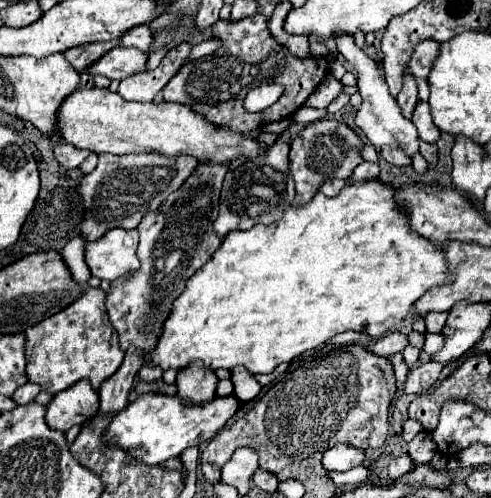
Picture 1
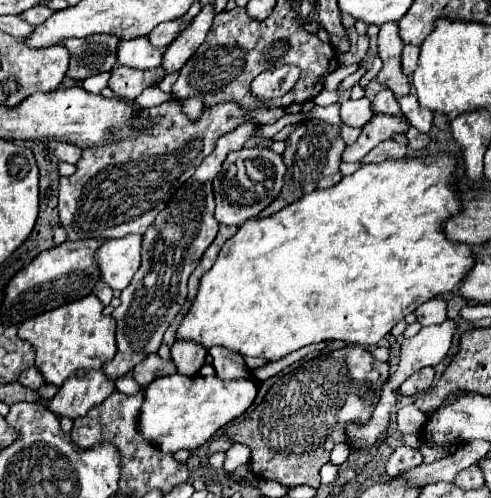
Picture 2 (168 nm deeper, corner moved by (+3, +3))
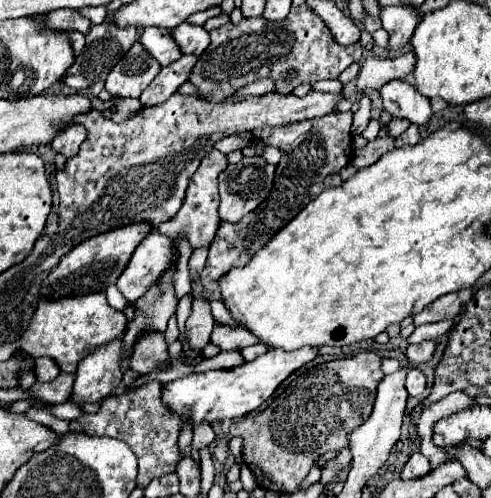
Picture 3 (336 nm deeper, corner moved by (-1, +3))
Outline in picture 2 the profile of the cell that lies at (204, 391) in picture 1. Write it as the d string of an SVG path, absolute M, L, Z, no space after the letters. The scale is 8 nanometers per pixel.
M176 341L172 345L172 361L178 367L178 373L184 377L196 377L200 369L206 365L206 349L190 341Z

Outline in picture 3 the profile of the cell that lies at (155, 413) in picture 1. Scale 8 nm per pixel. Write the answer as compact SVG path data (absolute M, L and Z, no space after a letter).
M278 347L268 349L264 355L256 357L254 361L242 363L232 369L196 373L196 375L186 375L182 379L176 379L162 389L162 397L168 409L180 415L182 421L192 417L192 425L202 421L212 423L216 419L224 421L224 419L242 417L250 411L256 411L288 375L292 375L296 369L316 359L316 355L318 355L316 347L302 347L296 351L284 351Z

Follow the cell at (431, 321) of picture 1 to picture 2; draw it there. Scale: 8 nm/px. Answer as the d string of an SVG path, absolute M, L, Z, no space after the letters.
M436 297L436 299L430 299L430 301L422 303L416 309L416 317L424 327L434 325L434 323L442 323L446 319L446 301Z

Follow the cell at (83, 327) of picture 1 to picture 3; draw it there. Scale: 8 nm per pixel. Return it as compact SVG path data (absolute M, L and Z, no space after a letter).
M90 293L84 297L64 297L64 299L40 299L38 301L38 309L30 321L30 325L26 327L22 339L18 341L18 347L24 349L26 353L30 353L30 357L52 357L58 365L60 371L66 373L76 373L76 365L82 357L86 357L92 349L120 337L126 329L126 315L112 309L106 301L104 293Z

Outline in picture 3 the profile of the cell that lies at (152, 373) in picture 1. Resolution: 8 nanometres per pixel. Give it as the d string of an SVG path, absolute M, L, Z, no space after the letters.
M210 301L210 304L211 313L214 316L216 322L227 324L231 327L238 327L238 323L232 319L229 311L225 308L224 304L221 301Z

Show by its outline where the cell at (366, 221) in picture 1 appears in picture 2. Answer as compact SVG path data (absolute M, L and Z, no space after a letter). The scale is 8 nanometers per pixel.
M436 155L432 159L400 159L400 161L368 163L368 165L362 165L358 171L354 171L352 175L342 177L342 181L336 183L334 187L314 189L312 193L296 199L292 205L286 205L274 215L268 215L264 219L254 217L244 221L244 225L222 245L214 267L208 273L204 273L204 277L200 279L198 293L192 299L184 319L180 321L176 329L176 339L196 341L204 345L206 349L220 345L244 357L264 357L266 361L278 361L300 347L320 343L320 341L332 341L332 339L342 339L356 345L376 345L382 337L386 337L392 331L392 327L398 321L402 321L418 305L442 293L454 291L460 285L464 273L474 265L470 245L450 241L442 233L442 221L446 221L448 215L458 213L460 209L460 203L454 197L454 191L450 189L452 171L454 171L454 161L446 155Z

